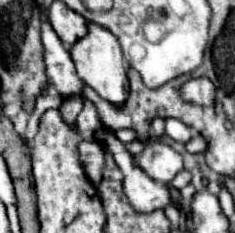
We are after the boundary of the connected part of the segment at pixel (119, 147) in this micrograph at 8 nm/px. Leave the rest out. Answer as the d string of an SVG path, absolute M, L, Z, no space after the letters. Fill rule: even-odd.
M104 130L100 134L100 140L112 152L118 168L122 170L124 192L126 192L130 204L138 212L152 212L152 210L158 210L158 208L166 208L170 204L170 194L168 194L166 184L142 178L142 170L134 166L134 158L126 152L124 144L114 136L114 132Z

